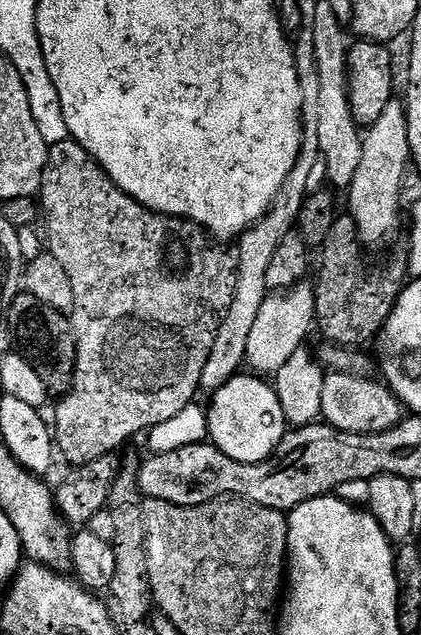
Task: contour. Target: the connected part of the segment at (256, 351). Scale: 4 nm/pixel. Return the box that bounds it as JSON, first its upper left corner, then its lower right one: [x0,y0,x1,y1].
[246,285,316,373]

